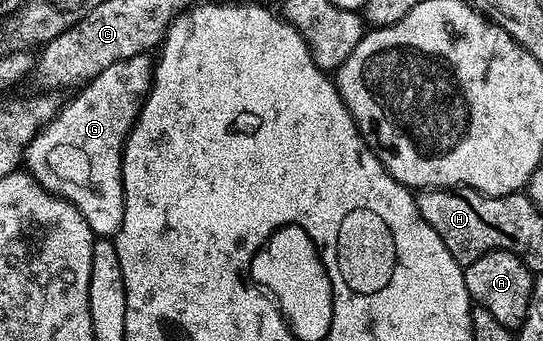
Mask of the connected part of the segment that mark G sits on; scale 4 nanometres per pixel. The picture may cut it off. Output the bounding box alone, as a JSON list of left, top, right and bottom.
[25,53,154,238]

